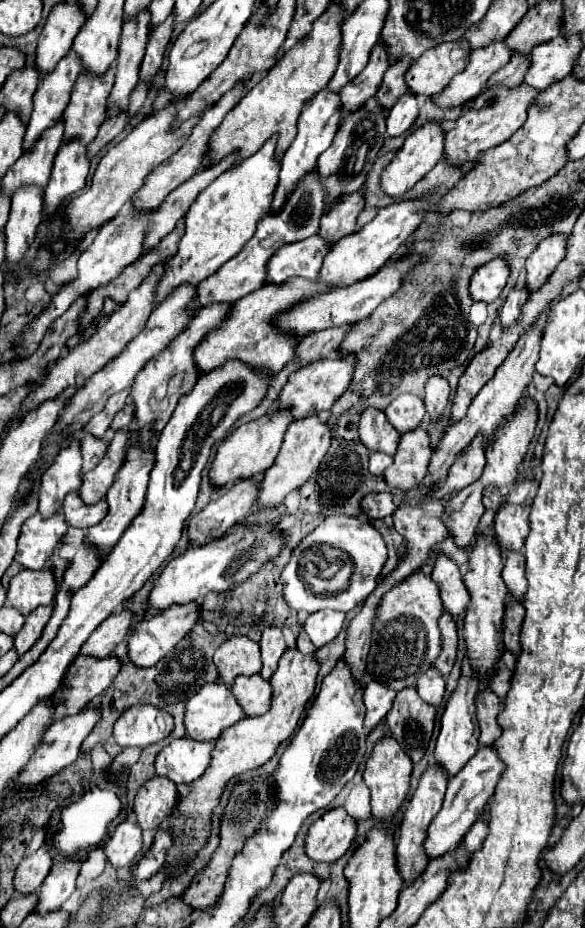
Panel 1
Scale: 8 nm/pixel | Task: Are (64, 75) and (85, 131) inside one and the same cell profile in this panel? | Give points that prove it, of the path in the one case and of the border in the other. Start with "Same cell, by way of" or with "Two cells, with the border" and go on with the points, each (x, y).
Two cells, with the border (62, 122), (63, 114), (69, 105), (70, 97), (72, 97), (73, 86), (76, 85), (79, 74), (83, 72)

